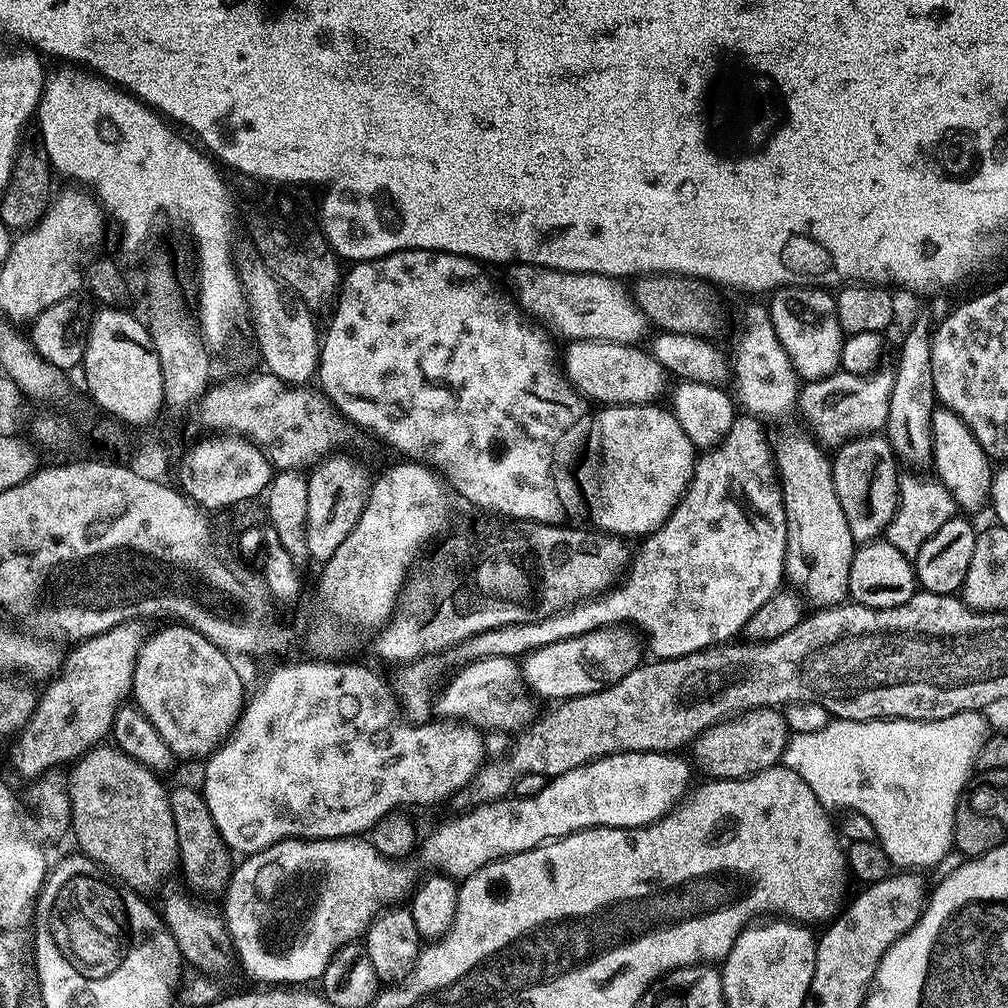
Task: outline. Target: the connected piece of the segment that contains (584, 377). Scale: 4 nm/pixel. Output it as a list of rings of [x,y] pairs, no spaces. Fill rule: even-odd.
[[[573,340],[567,346],[562,363],[563,375],[589,401],[597,400],[600,406],[617,406],[650,404],[661,399],[666,373],[649,351],[642,352],[638,346],[615,344],[609,340]]]

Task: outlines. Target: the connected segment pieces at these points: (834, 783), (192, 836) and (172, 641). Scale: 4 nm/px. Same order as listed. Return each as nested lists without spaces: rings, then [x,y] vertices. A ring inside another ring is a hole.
[[[974,711],[954,714],[950,718],[942,718],[941,720],[841,720],[832,718],[829,719],[826,726],[822,726],[822,730],[789,735],[788,745],[784,748],[782,764],[783,767],[794,770],[794,774],[798,774],[798,778],[802,778],[802,782],[806,782],[806,786],[810,786],[810,790],[814,790],[818,802],[824,808],[829,810],[849,808],[850,811],[865,816],[868,819],[869,826],[876,831],[874,833],[875,839],[897,869],[920,870],[916,868],[932,868],[948,851],[950,853],[953,851],[952,831],[954,830],[956,803],[962,794],[962,790],[974,775],[976,754],[985,737],[990,734],[990,727],[988,728],[987,722],[984,721],[984,715],[983,711]]]
[[[180,784],[168,794],[170,814],[174,814],[174,830],[176,845],[180,851],[179,865],[184,866],[191,878],[206,888],[227,889],[228,881],[234,871],[234,856],[228,843],[222,838],[218,826],[214,826],[214,818],[210,814],[210,806],[206,806],[204,793],[199,787],[187,788]]]
[[[173,623],[173,628],[160,628],[149,635],[140,645],[140,653],[132,675],[131,695],[136,696],[135,707],[147,716],[148,721],[155,726],[158,734],[170,746],[173,757],[201,756],[207,757],[216,751],[228,733],[235,727],[246,703],[246,684],[240,680],[237,671],[228,661],[228,655],[214,642],[189,628],[183,623]]]

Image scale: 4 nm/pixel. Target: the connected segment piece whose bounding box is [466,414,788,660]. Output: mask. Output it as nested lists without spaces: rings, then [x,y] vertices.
[[[737,415],[726,438],[715,448],[699,453],[692,481],[685,488],[683,498],[676,503],[675,510],[661,528],[643,537],[641,544],[644,545],[637,550],[633,560],[631,557],[623,573],[624,581],[622,576],[611,590],[553,611],[545,620],[536,620],[533,624],[513,623],[499,630],[485,630],[470,636],[466,648],[473,652],[471,655],[476,658],[498,655],[520,658],[534,648],[550,646],[550,642],[562,642],[562,638],[574,638],[595,628],[613,626],[631,626],[637,633],[644,632],[647,651],[649,648],[653,657],[661,660],[689,656],[739,637],[756,611],[781,587],[780,579],[783,581],[786,576],[784,559],[788,531],[784,495],[780,492],[780,478],[776,475],[774,448],[763,426],[755,416]]]

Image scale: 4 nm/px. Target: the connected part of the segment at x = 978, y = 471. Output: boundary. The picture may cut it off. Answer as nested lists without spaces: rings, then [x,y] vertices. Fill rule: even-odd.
[[[937,406],[932,410],[932,455],[930,464],[936,467],[935,475],[941,484],[950,490],[961,509],[976,508],[980,503],[989,499],[992,491],[994,475],[993,461],[984,447],[974,438],[972,431],[948,408]]]

